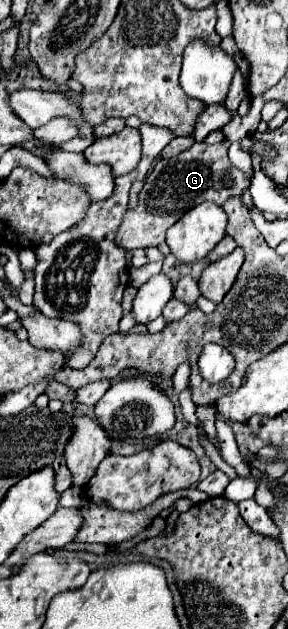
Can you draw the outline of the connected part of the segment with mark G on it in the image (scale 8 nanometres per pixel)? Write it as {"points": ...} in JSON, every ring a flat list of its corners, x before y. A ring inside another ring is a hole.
{"points":[[200,142,170,160,156,158,156,162,150,168,150,172,144,180,144,186,138,194,136,208,126,210,126,216,120,224,120,232,116,236,116,244,120,244,124,250,158,246,160,242,164,242,166,230,172,224,176,224,194,206,206,202,206,200,222,206,232,196,244,196,246,188,250,188,254,170,250,176,246,176,240,168,232,166,228,160,228,146,230,146,228,142,220,142,214,146],[224,172,232,174,232,178,234,178,232,188,224,188,220,184,220,178]]}

